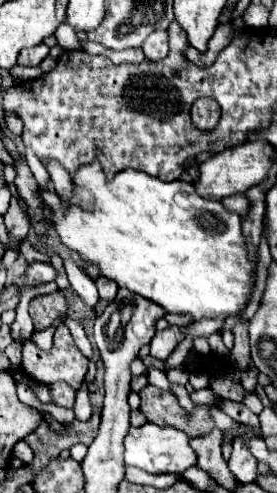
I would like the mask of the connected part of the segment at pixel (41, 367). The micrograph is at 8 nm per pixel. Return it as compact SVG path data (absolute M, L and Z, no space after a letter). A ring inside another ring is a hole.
M59 324L55 328L55 338L53 338L53 348L49 352L39 350L33 342L23 342L23 370L37 382L41 384L55 384L59 380L67 382L71 388L81 388L85 374L87 374L87 364L89 360L79 352L79 348L73 342L73 336L65 324Z

